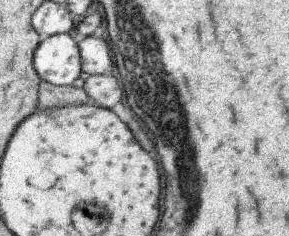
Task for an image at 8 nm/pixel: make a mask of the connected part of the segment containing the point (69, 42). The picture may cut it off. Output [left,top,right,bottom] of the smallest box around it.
[32,34,80,86]

